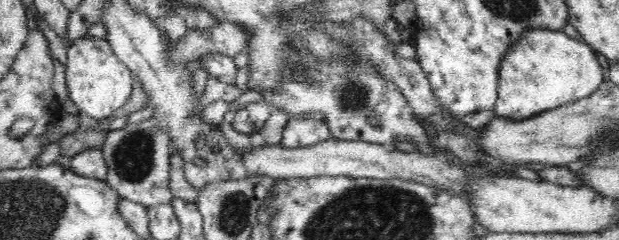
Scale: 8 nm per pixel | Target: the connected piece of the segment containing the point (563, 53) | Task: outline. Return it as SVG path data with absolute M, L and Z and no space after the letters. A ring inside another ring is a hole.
M528 29L522 33L516 45L510 45L500 61L497 102L494 105L496 115L512 121L522 121L544 111L556 109L566 103L592 95L603 82L602 67L595 51L584 41L570 38L563 31L549 29Z

